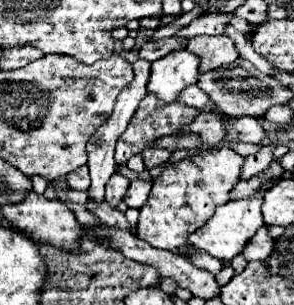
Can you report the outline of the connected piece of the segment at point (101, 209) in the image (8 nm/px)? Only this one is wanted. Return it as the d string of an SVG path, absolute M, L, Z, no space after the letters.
M87 201L87 209L91 213L95 213L103 223L111 225L111 227L117 227L117 229L125 229L125 231L133 231L133 227L129 225L129 221L125 219L125 215L117 209L111 209L107 203L101 203L101 205L95 205L93 201Z

